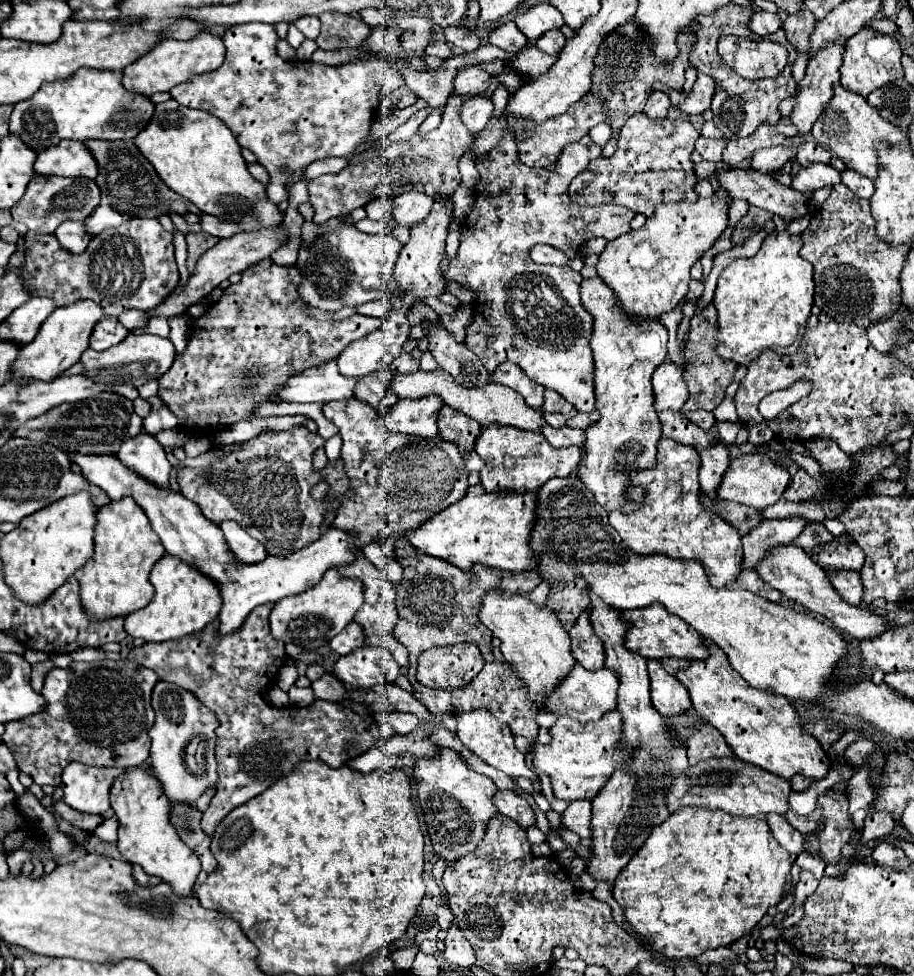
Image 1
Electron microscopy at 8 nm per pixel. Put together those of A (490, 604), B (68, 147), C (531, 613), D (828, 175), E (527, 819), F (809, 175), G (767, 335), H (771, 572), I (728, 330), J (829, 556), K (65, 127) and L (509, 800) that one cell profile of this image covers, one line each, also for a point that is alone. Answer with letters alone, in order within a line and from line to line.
A C
B
D F
E L
G I
H
J
K

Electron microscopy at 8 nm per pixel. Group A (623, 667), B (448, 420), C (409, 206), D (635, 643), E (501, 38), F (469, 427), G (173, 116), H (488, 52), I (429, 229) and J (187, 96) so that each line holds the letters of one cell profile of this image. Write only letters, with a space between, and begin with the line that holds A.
A
B F
C
D
E
G
H
I
J

